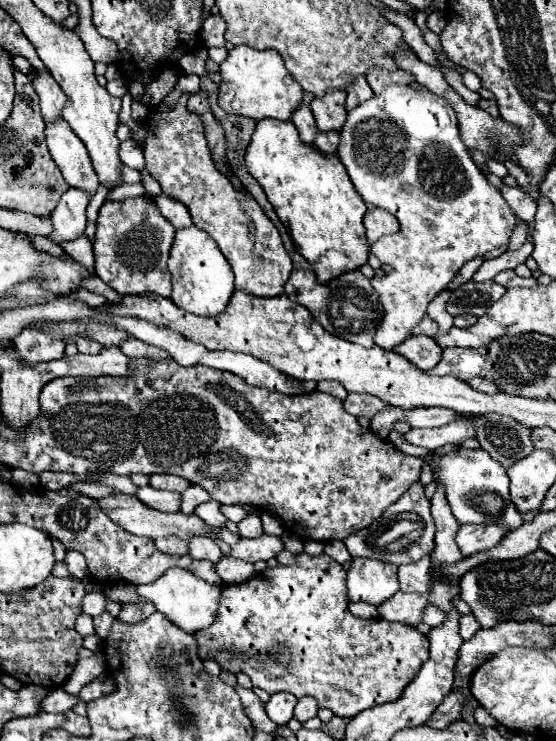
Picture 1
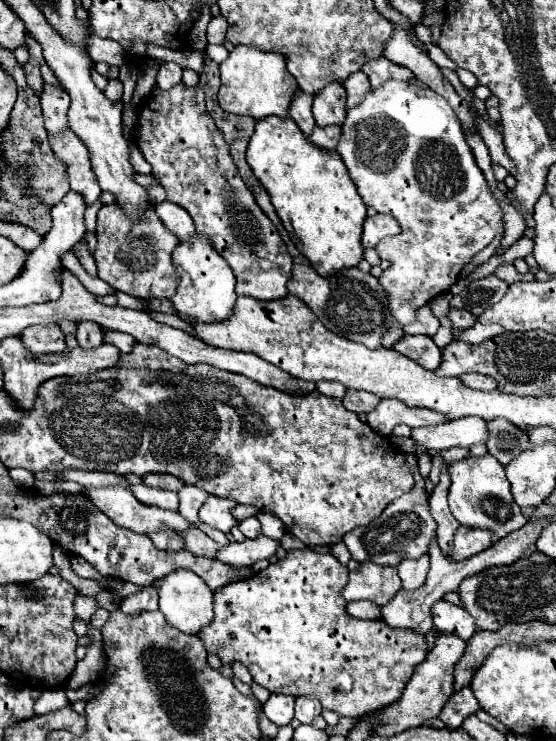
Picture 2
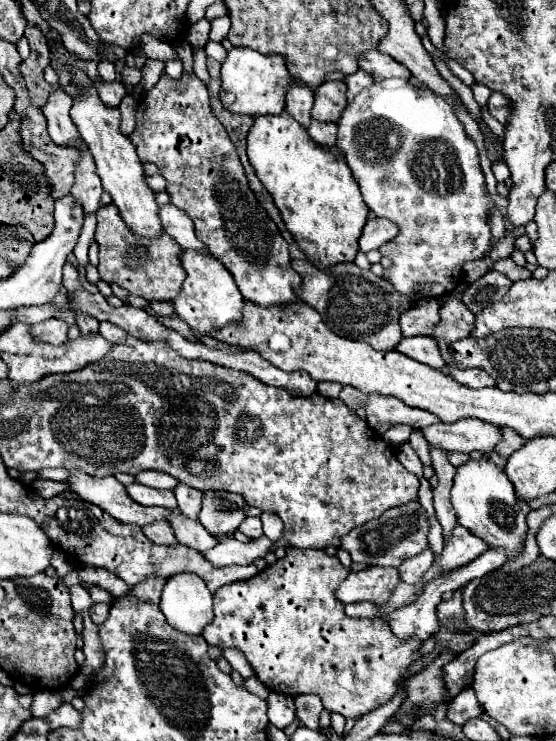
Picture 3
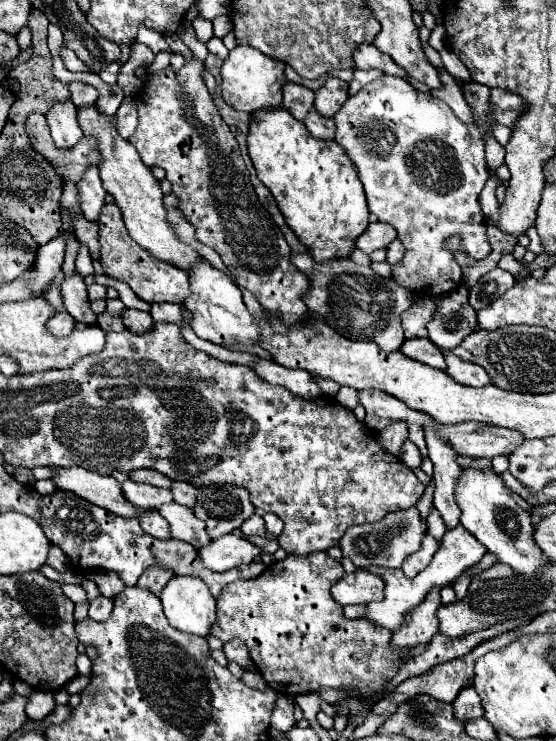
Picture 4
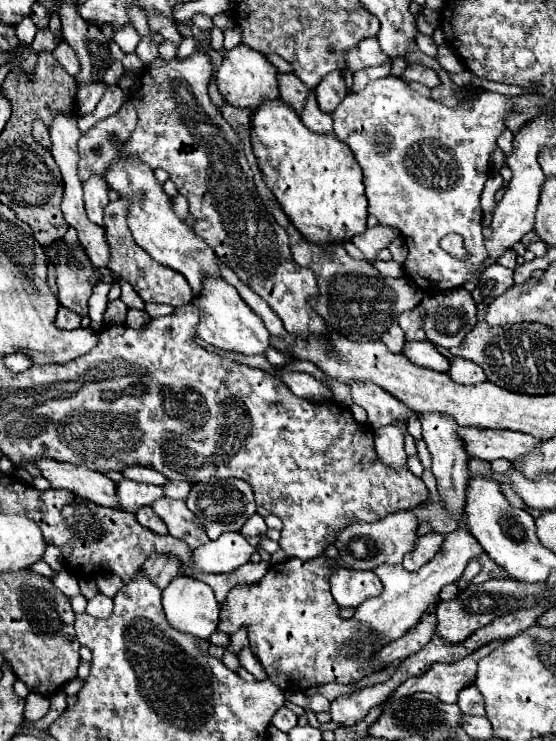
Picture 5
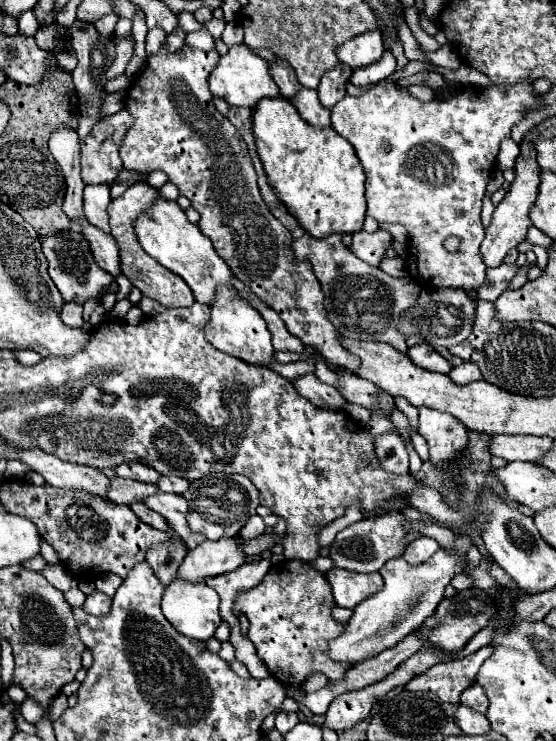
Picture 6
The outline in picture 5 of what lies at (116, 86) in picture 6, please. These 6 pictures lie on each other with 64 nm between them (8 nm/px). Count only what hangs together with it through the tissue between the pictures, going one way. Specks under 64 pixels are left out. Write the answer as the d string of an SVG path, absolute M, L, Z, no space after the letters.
M103 82L78 86L76 91L78 113L80 115L92 113L106 89L107 85Z

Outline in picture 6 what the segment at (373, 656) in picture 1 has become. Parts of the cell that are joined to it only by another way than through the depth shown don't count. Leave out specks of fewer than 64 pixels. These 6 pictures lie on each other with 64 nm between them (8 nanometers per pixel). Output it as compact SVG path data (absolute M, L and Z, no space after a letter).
M284 560L274 564L256 588L242 592L236 598L236 612L244 612L250 620L248 638L254 642L258 658L268 666L270 674L284 686L300 686L310 676L310 672L322 672L330 680L338 680L350 668L350 664L340 664L326 656L326 642L330 638L340 636L340 632L344 630L344 624L338 624L330 616L332 606L334 606L334 598L324 574L320 574L310 562L300 562L300 560L292 560L292 562Z

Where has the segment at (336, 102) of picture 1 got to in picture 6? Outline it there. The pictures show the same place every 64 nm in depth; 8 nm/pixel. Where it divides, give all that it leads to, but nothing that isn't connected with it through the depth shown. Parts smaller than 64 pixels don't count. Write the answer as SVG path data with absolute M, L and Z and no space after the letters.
M342 62L322 74L318 86L318 98L326 108L332 108L336 102L340 102L346 96L346 84L350 76L352 76L352 68L348 68L348 64Z

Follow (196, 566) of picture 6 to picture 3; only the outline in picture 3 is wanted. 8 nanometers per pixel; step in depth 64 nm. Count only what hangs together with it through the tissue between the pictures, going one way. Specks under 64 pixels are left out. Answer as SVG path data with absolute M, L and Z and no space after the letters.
M226 536L224 540L218 540L214 548L204 552L204 558L214 566L214 568L226 568L232 564L252 564L254 560L262 558L272 546L272 540L266 536L250 542L240 542L236 538Z

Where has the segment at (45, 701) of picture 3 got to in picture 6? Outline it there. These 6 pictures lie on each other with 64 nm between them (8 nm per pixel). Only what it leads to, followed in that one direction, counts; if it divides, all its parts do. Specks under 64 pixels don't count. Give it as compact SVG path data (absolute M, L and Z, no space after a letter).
M26 698L26 700L22 702L22 706L20 706L20 714L26 718L26 722L36 724L36 722L40 720L40 716L42 716L42 708L40 708L40 704L36 704L34 700Z

